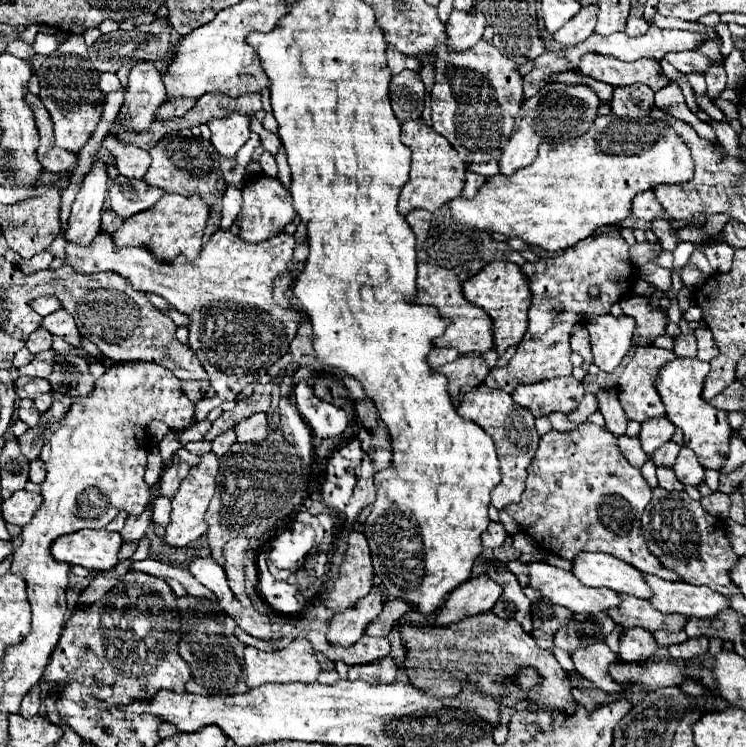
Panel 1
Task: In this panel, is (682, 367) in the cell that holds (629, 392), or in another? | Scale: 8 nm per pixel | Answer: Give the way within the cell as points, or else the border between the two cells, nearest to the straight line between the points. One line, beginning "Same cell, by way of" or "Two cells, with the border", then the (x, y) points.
Two cells, with the border (665, 417), (666, 409), (662, 399), (659, 397), (658, 389), (655, 389), (655, 379), (658, 379), (659, 371), (664, 364), (679, 358)

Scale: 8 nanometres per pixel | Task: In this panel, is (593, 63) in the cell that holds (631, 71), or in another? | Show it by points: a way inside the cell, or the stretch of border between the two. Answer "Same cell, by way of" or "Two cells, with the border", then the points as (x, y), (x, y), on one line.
Same cell, by way of (607, 63)

